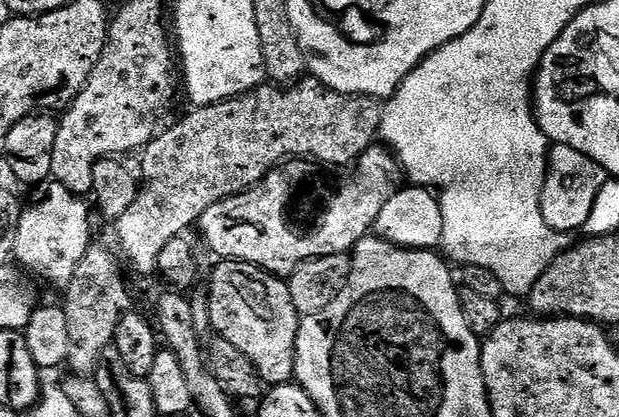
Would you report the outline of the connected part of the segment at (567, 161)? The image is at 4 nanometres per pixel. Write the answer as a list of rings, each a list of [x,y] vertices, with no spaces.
[[[551,144],[547,153],[547,175],[543,177],[543,189],[539,191],[539,209],[541,218],[545,218],[545,226],[549,226],[553,232],[564,234],[575,234],[582,230],[585,218],[589,218],[589,210],[593,210],[593,202],[597,202],[603,182],[599,165],[585,158],[581,150]]]

